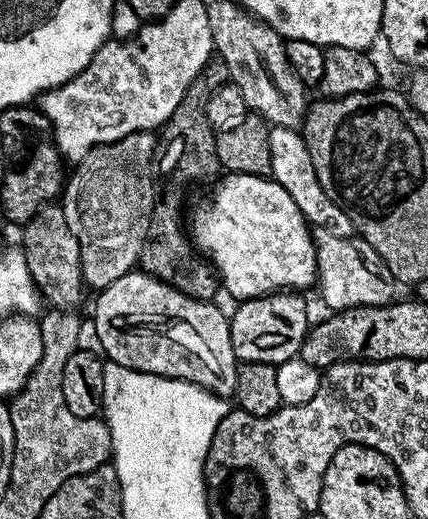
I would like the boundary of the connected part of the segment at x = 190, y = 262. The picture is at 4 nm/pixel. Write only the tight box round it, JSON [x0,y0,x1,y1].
[138,196,220,302]

